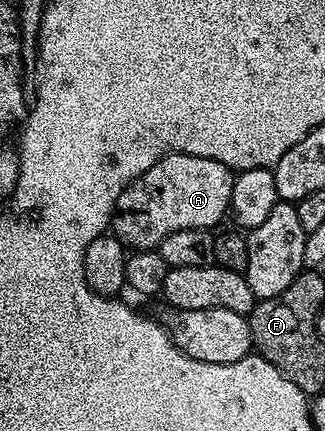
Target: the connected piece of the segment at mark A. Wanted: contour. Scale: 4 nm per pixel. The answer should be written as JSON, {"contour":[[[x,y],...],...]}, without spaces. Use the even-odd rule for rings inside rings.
{"contour":[[[172,152],[164,156],[150,170],[146,170],[134,183],[125,190],[116,203],[116,213],[112,215],[111,235],[117,236],[128,250],[159,249],[162,238],[166,234],[174,234],[174,230],[190,230],[191,228],[215,229],[220,219],[229,215],[230,194],[234,173],[222,162],[214,162],[210,158],[198,158],[185,152]]]}

